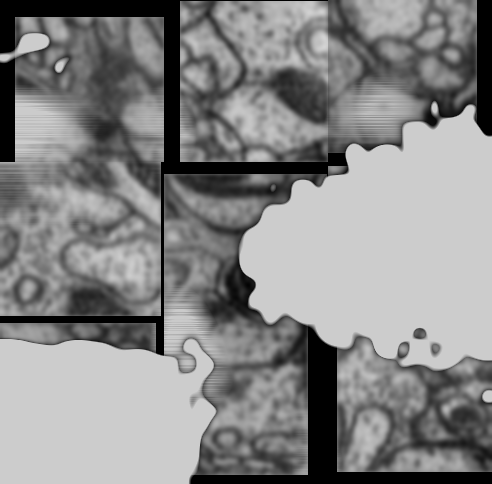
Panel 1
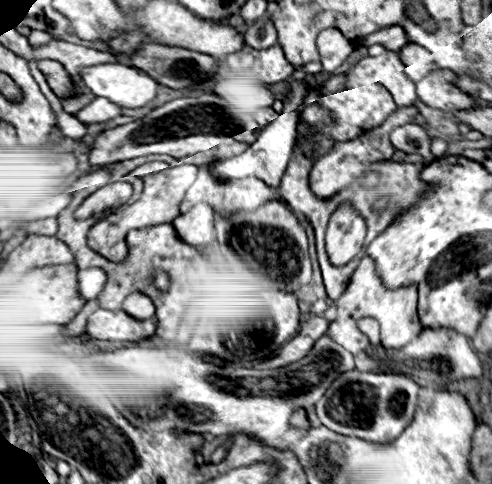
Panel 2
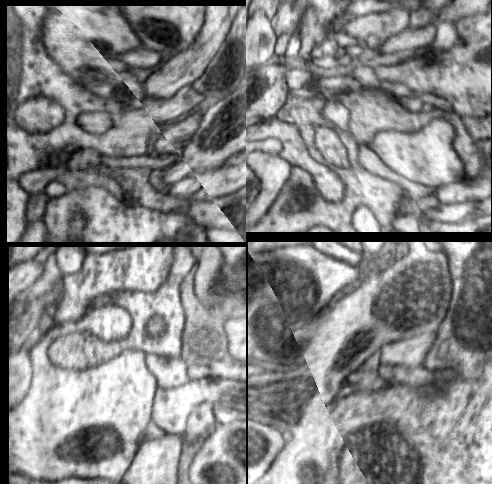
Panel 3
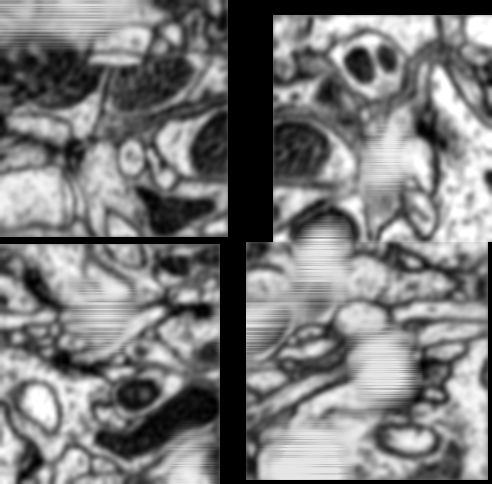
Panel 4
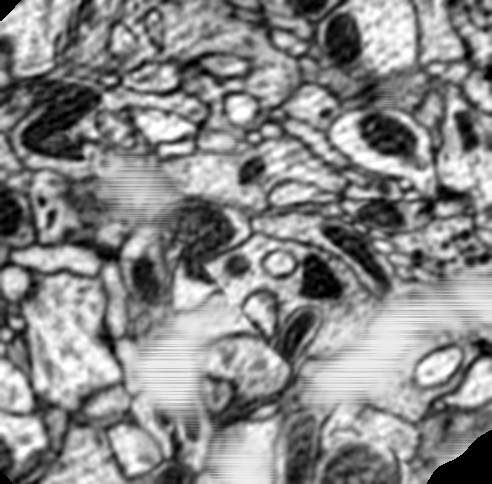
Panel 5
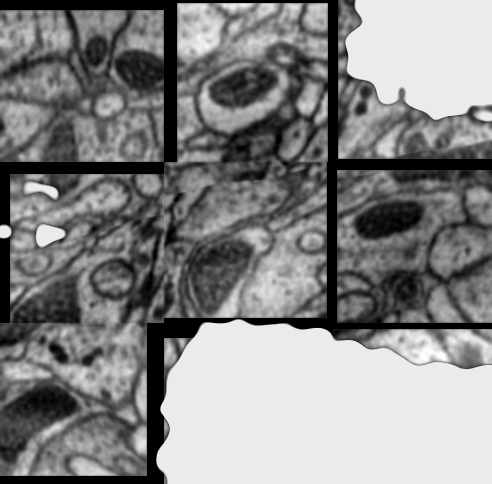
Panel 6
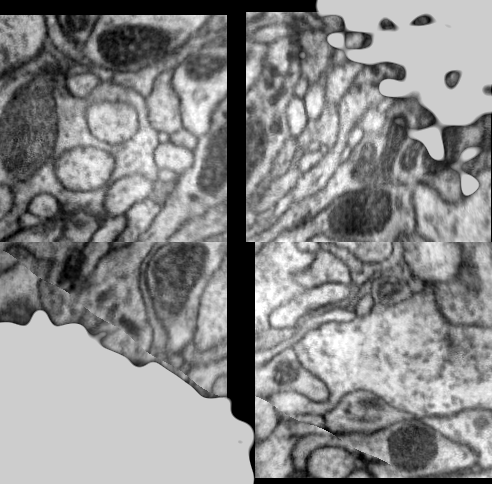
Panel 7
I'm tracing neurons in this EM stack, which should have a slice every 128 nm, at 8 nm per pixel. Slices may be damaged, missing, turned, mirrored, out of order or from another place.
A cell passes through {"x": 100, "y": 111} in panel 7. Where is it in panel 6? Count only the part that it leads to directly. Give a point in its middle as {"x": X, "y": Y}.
{"x": 134, "y": 147}

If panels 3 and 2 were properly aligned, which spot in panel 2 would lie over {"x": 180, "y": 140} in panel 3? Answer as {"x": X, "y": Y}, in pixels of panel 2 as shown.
{"x": 269, "y": 111}

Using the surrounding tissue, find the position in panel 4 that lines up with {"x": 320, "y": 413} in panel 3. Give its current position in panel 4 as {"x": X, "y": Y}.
{"x": 304, "y": 77}

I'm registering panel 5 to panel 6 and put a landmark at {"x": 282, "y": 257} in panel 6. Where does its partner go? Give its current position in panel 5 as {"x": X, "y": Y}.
{"x": 238, "y": 265}

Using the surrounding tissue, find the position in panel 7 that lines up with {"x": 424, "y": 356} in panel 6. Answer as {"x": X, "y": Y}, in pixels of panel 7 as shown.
{"x": 401, "y": 347}

